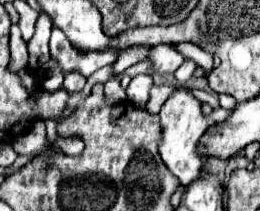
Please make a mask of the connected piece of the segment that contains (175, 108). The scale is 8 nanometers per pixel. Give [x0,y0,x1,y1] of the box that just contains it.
[161,59,231,185]

